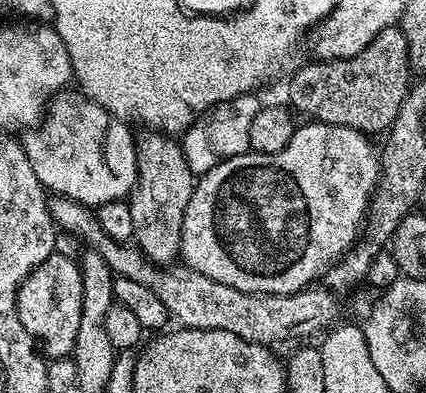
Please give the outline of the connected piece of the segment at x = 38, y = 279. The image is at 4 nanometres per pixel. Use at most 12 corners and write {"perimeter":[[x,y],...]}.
{"perimeter":[[72,262],[22,290],[28,328],[49,355],[75,351],[84,276]]}

